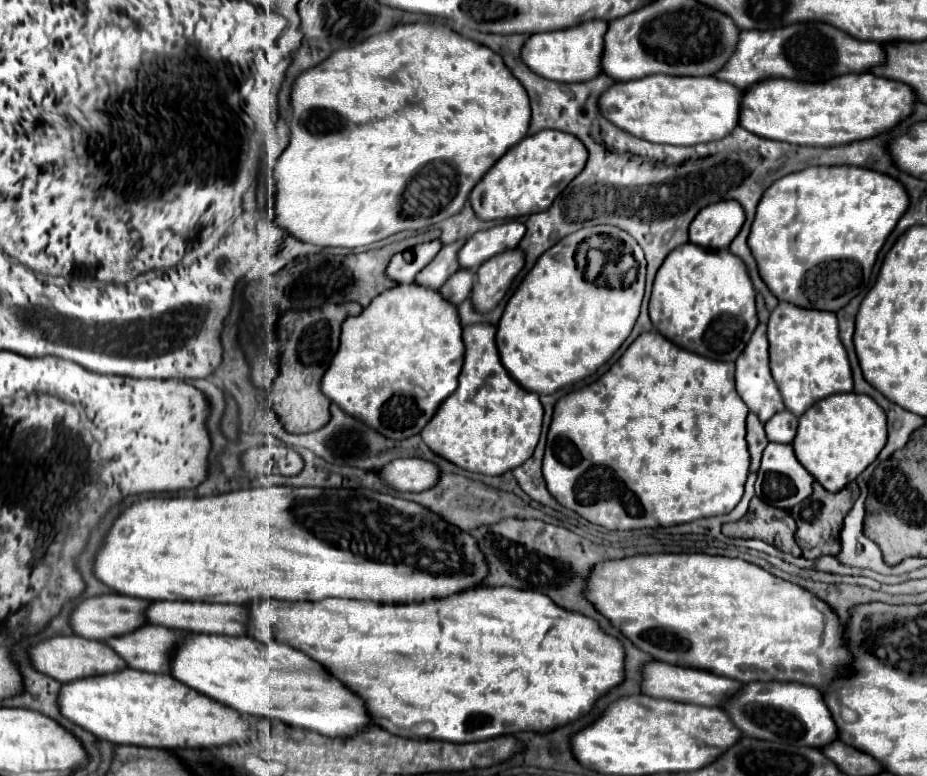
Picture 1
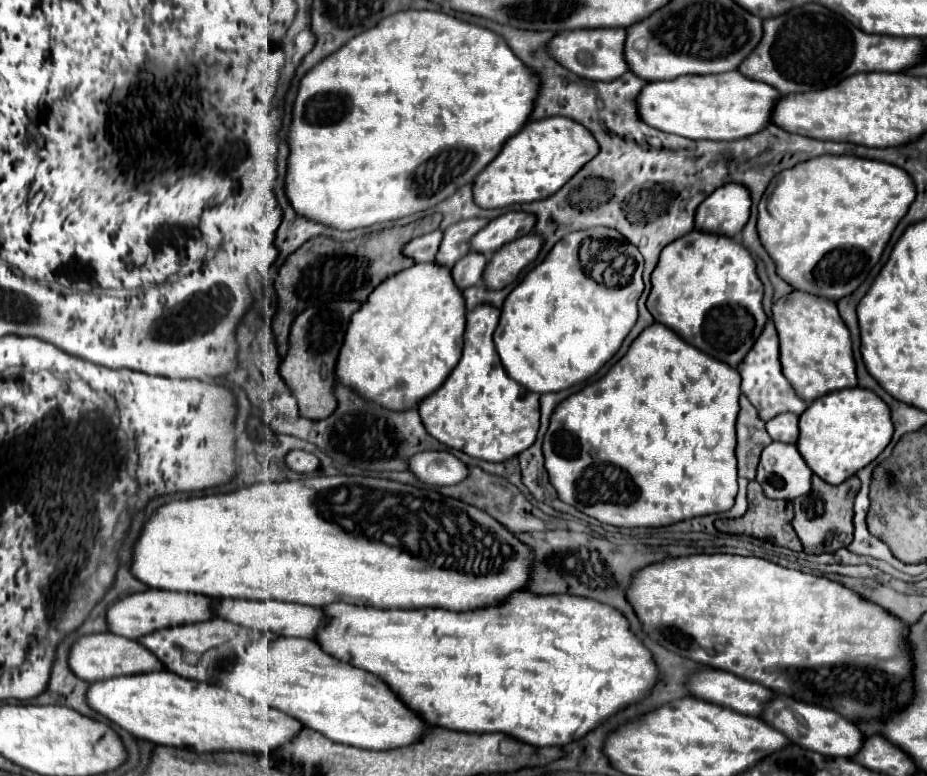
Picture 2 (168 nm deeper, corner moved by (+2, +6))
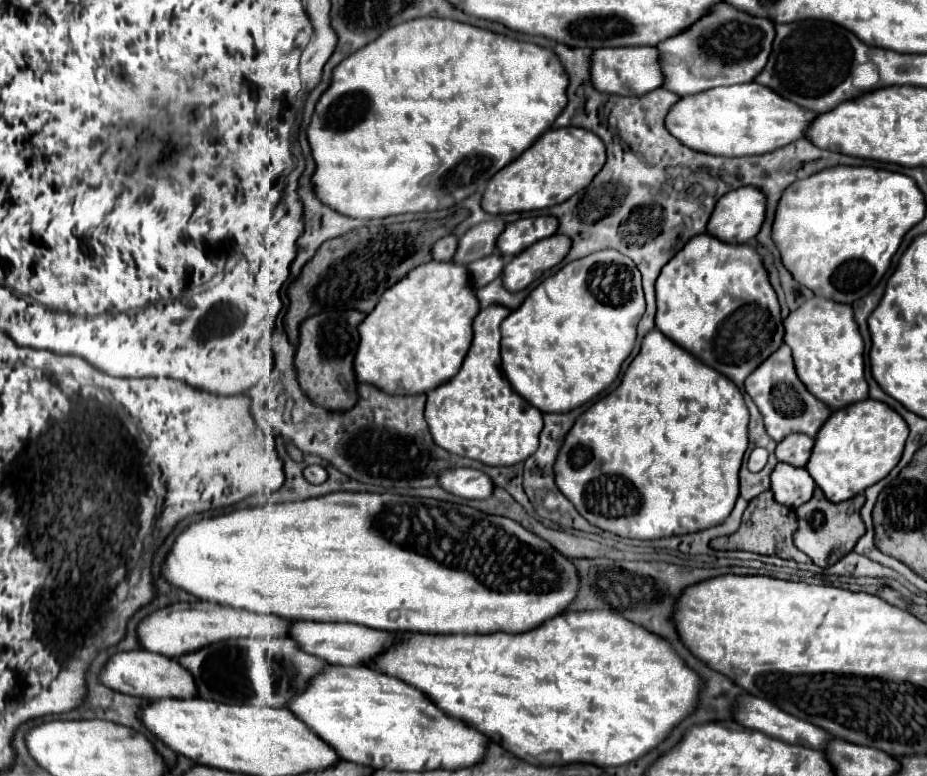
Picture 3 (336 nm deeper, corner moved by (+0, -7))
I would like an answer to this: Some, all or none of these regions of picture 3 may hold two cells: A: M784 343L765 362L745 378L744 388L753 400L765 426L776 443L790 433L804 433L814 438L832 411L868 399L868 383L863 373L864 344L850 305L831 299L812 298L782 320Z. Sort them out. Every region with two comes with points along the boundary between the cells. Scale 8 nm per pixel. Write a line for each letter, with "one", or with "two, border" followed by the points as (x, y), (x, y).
A: two, border (784, 341), (790, 348), (794, 371), (800, 382), (816, 398), (824, 402), (832, 410)

